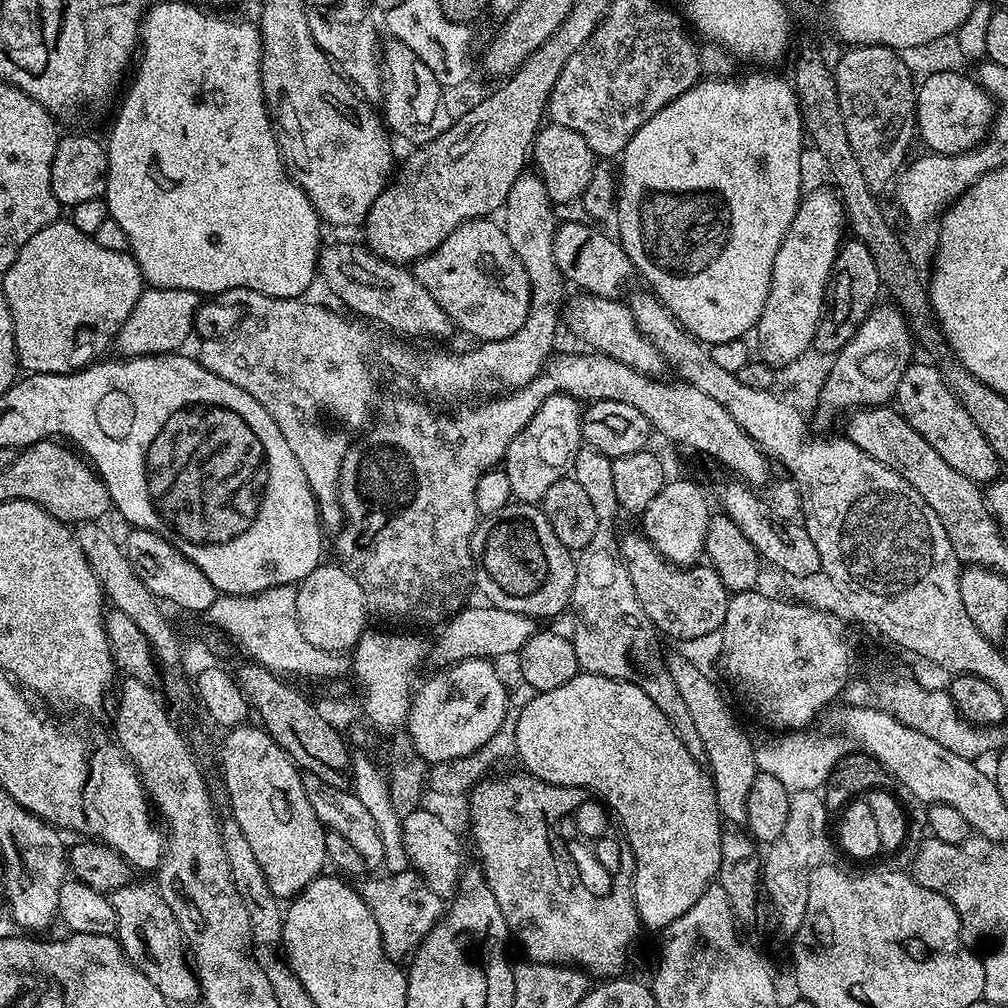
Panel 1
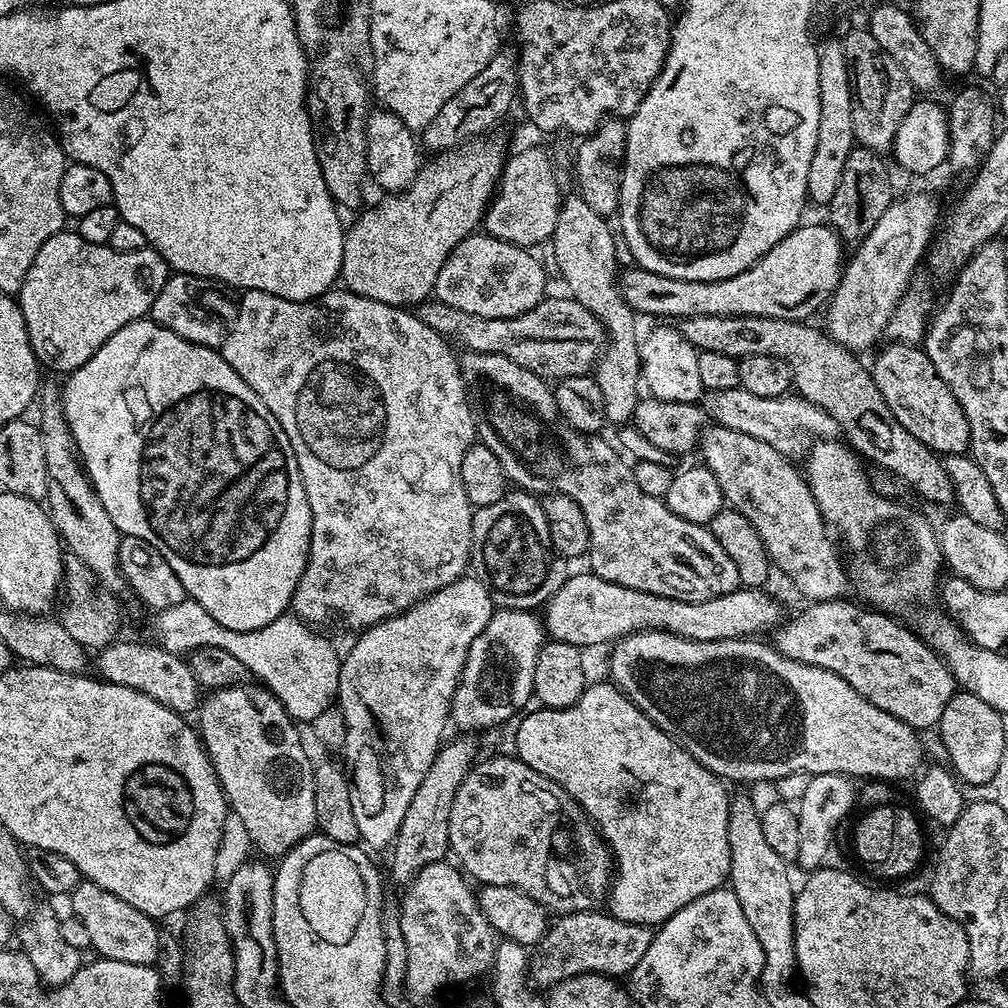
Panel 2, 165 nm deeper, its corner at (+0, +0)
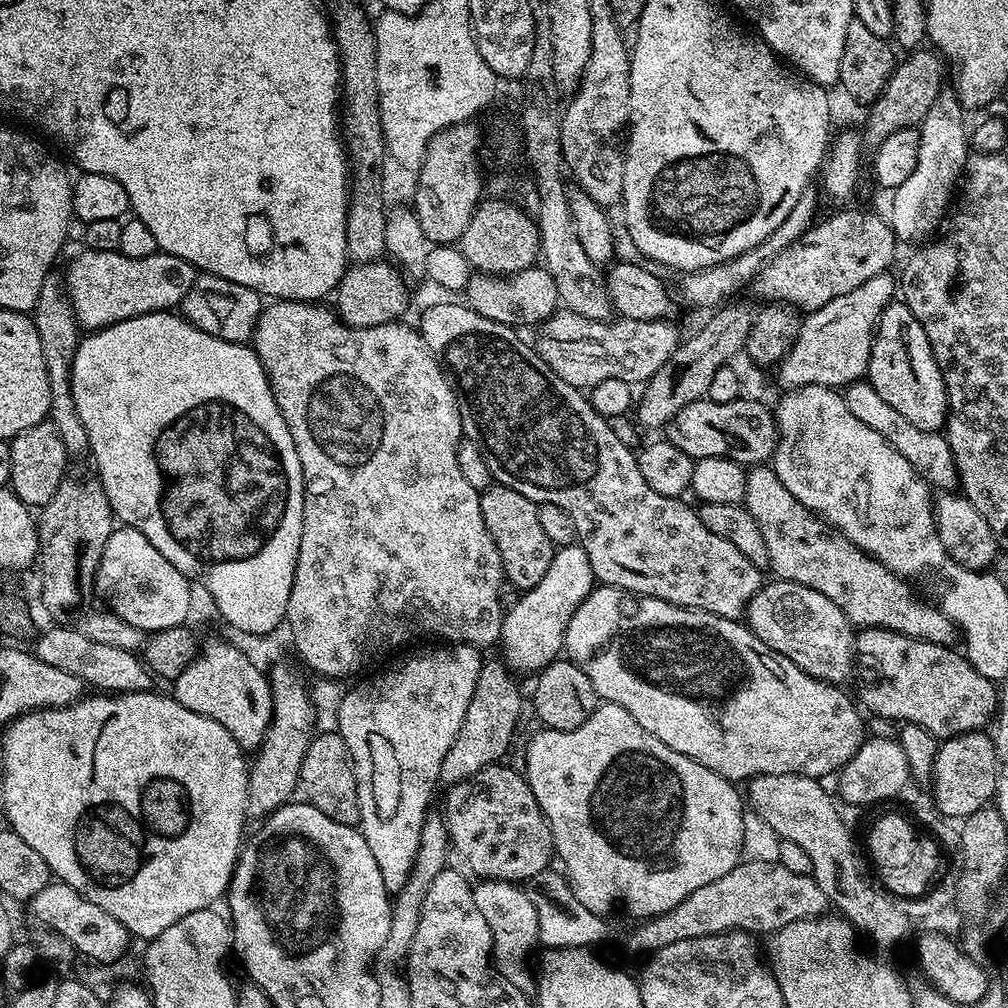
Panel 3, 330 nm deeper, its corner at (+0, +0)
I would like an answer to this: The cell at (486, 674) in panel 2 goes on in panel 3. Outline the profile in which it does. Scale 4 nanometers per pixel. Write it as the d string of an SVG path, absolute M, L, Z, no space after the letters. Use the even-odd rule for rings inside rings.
M579 543L557 547L552 554L550 570L546 570L542 582L538 582L538 586L527 589L521 595L524 597L509 612L507 609L503 613L498 639L498 648L504 651L504 656L502 655L503 663L507 664L513 673L532 672L531 674L536 674L539 673L540 669L545 668L545 666L557 659L561 655L564 646L566 626L570 622L570 618L574 618L574 610L578 610L580 603L592 593L597 584L596 575L590 566L590 558L586 558L586 550L582 550Z

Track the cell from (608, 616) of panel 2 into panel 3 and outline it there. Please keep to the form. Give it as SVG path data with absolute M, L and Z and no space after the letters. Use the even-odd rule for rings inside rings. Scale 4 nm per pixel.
M773 579L773 584L765 583L754 594L746 609L746 623L748 629L770 650L790 658L794 666L798 666L806 674L810 674L819 680L825 680L827 684L843 685L843 680L852 676L852 664L857 663L856 637L853 625L849 624L846 614L826 598L826 594L818 594L818 590L810 590L810 586L802 586L798 582L789 580Z

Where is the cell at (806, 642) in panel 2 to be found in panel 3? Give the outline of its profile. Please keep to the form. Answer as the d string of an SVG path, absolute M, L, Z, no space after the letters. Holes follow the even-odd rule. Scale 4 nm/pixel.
M862 628L855 633L859 667L866 671L860 676L859 703L888 720L917 724L937 738L961 736L963 732L979 732L993 723L998 712L998 688L970 663L967 655L960 656L952 646L915 640L885 628Z

